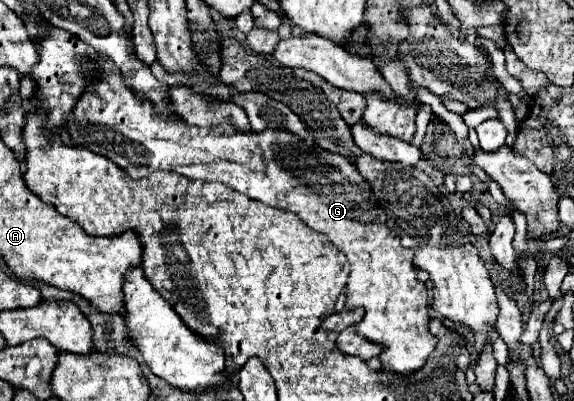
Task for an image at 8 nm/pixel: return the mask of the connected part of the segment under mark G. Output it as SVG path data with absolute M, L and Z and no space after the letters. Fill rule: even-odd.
M107 58L101 60L99 84L81 96L71 122L67 122L67 132L75 144L107 156L137 180L157 170L171 170L187 178L223 182L253 200L299 214L309 228L327 234L347 256L351 274L345 308L365 308L361 336L383 346L383 354L379 354L383 368L395 374L413 374L427 362L427 356L437 346L437 338L429 332L427 288L417 280L417 270L411 262L415 250L403 248L397 232L387 228L383 208L371 188L363 184L351 160L285 130L239 132L233 126L197 128L163 114L153 114L123 84L119 68Z

